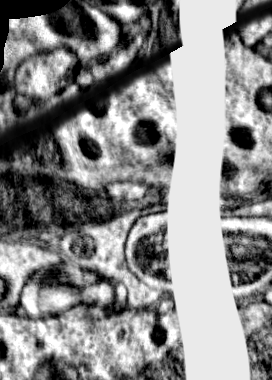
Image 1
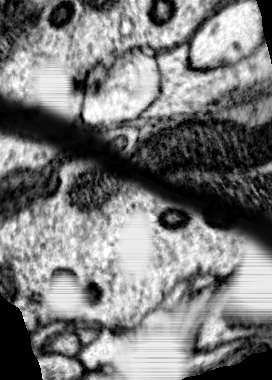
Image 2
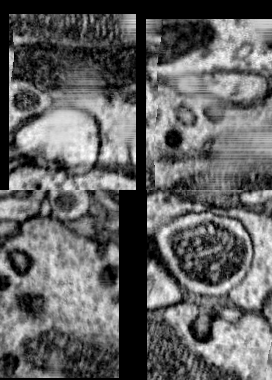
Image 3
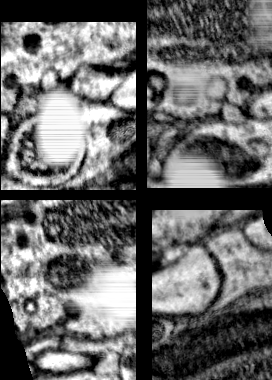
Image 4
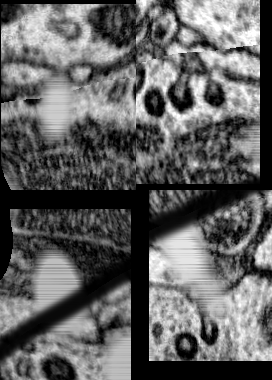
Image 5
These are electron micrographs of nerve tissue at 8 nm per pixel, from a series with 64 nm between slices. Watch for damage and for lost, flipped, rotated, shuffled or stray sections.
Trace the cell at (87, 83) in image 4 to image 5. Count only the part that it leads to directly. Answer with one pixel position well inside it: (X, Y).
(161, 270)

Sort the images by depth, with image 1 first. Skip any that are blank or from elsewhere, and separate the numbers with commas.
1, 2, 3, 4, 5

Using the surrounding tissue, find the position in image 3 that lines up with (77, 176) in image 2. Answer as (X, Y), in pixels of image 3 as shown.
(36, 366)

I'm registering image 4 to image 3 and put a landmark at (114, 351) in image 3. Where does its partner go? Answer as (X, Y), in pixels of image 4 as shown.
(127, 225)

